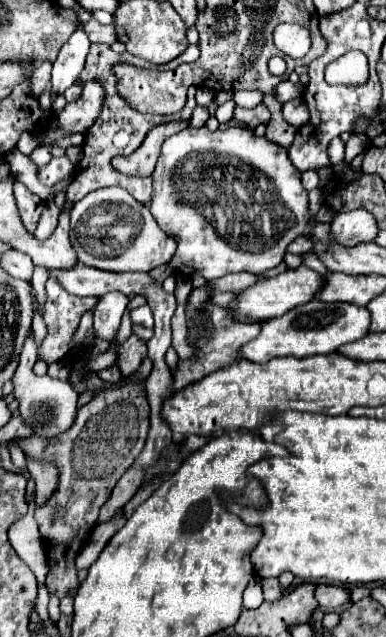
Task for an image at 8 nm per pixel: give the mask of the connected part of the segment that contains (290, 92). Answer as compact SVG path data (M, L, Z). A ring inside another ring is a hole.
M280 82L280 86L276 86L274 88L274 94L278 94L278 100L280 102L288 102L288 100L292 100L292 98L296 98L298 96L298 88L292 84L292 82Z

